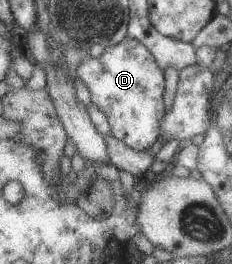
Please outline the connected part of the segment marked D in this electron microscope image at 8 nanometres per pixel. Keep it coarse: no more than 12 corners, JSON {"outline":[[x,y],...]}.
{"outline":[[135,38],[76,76],[136,152],[161,139],[165,76]]}

